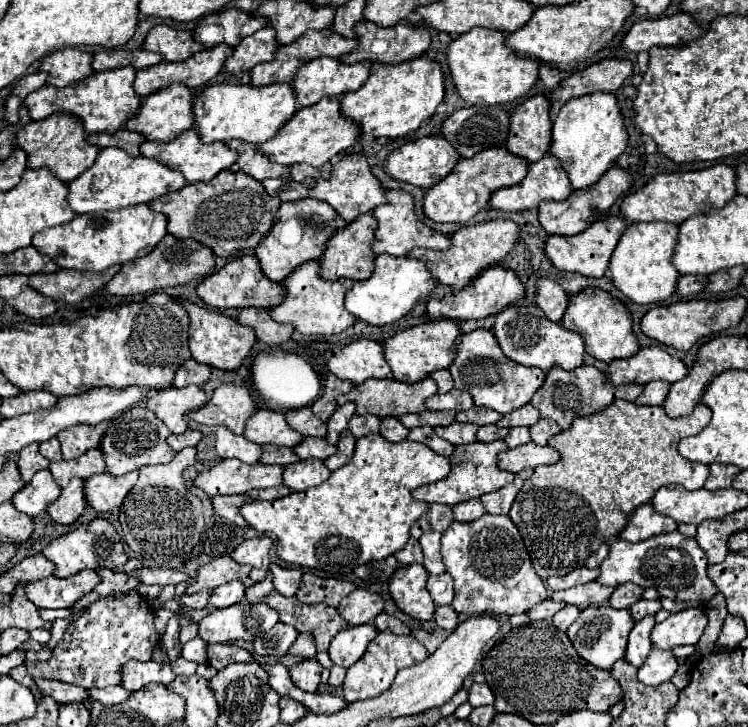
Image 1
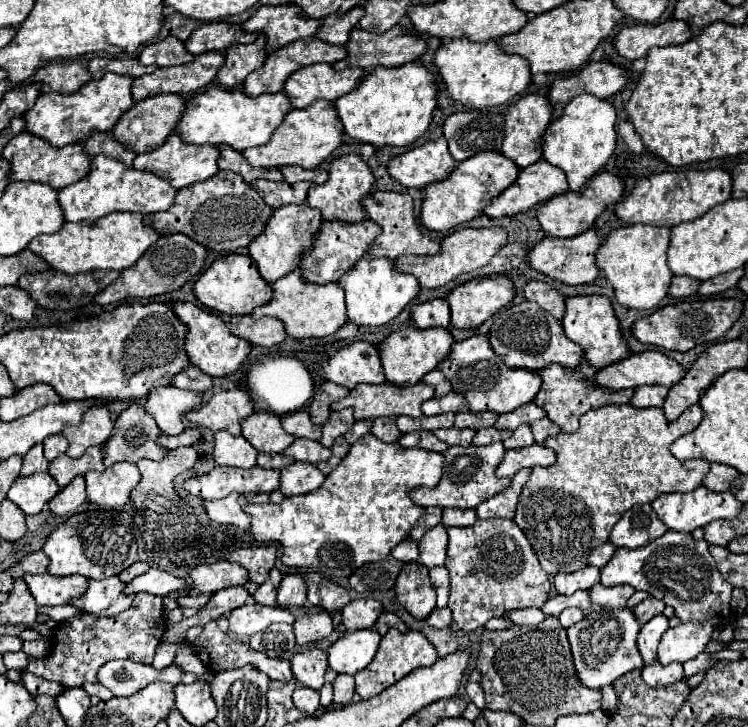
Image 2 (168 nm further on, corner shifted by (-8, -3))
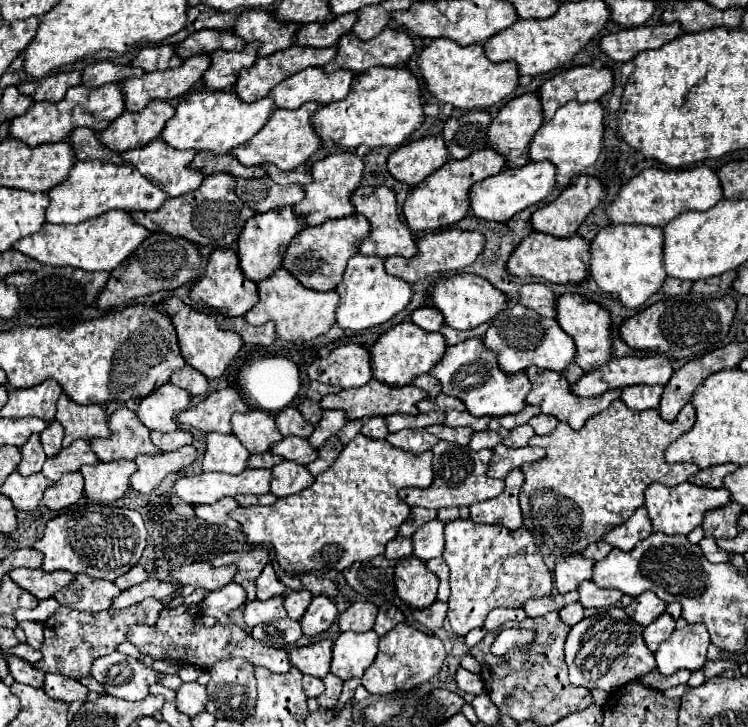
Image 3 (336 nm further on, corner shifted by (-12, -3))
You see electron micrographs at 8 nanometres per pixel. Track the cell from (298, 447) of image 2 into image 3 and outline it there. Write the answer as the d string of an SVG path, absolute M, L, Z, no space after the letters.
M284 437L270 451L274 455L280 455L288 461L296 461L300 465L308 465L318 459L318 451L308 443L308 439L302 439L302 437Z

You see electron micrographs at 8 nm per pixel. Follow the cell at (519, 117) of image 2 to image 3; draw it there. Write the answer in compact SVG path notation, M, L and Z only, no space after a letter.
M526 93L526 95L514 97L492 119L492 123L488 127L488 145L490 145L490 149L494 149L506 157L508 167L524 167L530 161L530 155L528 155L530 141L534 139L534 135L540 127L542 127L542 103L540 103L538 95Z

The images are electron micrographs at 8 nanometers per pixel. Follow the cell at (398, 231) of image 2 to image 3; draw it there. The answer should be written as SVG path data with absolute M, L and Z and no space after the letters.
M360 187L354 195L352 195L352 203L356 207L358 213L362 213L370 225L372 225L372 233L362 241L360 245L360 253L362 255L380 255L380 257L390 257L390 255L402 255L402 257L414 257L418 255L418 247L416 247L416 239L410 231L408 225L404 225L398 217L398 209L396 209L396 193L388 187Z

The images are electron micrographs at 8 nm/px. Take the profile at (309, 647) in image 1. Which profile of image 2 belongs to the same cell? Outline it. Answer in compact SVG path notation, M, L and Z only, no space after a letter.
M320 611L316 615L306 615L298 613L294 621L294 633L296 633L296 643L300 647L312 645L324 637L328 637L334 631L332 617L326 611Z

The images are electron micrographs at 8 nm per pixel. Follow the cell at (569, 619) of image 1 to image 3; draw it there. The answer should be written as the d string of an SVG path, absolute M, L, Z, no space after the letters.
M572 603L572 605L566 605L562 611L560 611L560 619L566 623L566 625L576 625L578 621L584 619L584 607L580 603Z

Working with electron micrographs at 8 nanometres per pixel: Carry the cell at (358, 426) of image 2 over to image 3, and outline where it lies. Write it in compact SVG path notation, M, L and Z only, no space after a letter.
M358 419L358 421L348 421L348 423L342 427L342 431L338 433L340 441L342 441L344 445L348 445L348 443L360 433L360 427L362 427L362 421L360 421L360 419Z

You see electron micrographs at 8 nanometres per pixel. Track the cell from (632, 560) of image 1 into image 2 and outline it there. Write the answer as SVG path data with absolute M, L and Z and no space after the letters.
M668 531L660 539L654 539L652 543L642 545L640 549L618 549L610 563L606 563L600 569L600 583L604 587L612 585L630 585L636 591L646 591L648 595L664 601L666 605L676 609L676 617L686 623L686 621L708 621L714 627L722 625L726 617L730 615L730 599L732 599L732 585L720 575L716 569L716 563L708 551L708 543L692 539L692 535L684 535L680 531Z

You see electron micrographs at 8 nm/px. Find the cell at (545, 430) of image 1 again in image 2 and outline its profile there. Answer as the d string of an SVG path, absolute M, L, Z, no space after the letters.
M548 417L532 423L530 427L532 427L532 435L534 435L536 443L544 443L546 437L552 437L552 435L560 433L560 427L556 427L556 423L552 423Z

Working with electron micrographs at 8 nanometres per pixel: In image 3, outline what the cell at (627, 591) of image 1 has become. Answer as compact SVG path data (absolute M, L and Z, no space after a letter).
M584 581L578 587L578 593L580 593L580 603L584 607L612 607L612 605L620 605L620 599L624 595L622 591L596 587L594 581Z

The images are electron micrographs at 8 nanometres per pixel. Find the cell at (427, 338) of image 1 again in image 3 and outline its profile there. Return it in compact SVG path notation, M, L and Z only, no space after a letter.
M402 321L398 325L394 325L390 331L382 333L378 337L378 341L374 343L374 347L370 349L372 353L372 373L374 379L392 385L392 387L400 387L400 385L408 385L412 383L418 375L428 373L446 353L446 339L442 333L434 331L424 331L418 325L414 325L412 321Z

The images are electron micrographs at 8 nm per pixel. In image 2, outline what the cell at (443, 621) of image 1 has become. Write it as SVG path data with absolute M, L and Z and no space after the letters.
M444 607L444 609L434 609L434 611L428 615L426 623L428 623L430 627L436 627L436 629L446 629L446 627L450 627L450 623L452 623L452 613L448 611L448 607Z

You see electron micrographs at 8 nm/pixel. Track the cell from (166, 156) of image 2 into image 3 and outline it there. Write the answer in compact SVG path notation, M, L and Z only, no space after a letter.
M154 139L150 141L148 145L140 147L140 149L132 149L132 151L124 151L122 153L122 159L132 163L146 179L150 179L152 183L156 183L164 193L168 193L170 197L180 197L180 195L186 195L190 193L192 189L200 187L202 179L204 179L204 173L202 171L196 171L190 163L194 159L196 151L178 151L174 147L170 147L164 139Z

